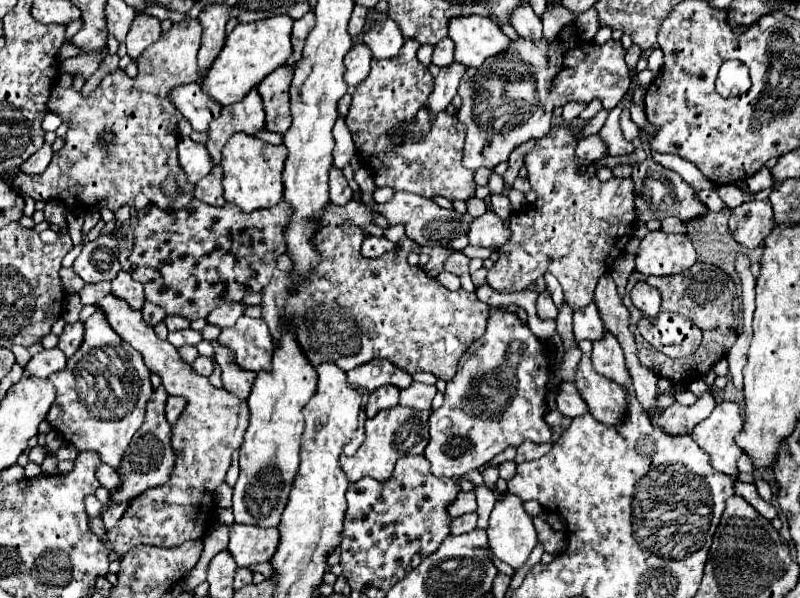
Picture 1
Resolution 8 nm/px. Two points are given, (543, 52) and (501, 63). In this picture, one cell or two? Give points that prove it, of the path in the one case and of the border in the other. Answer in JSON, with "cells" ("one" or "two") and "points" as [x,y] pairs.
{"cells":"one","points":[[538,62],[533,69]]}

